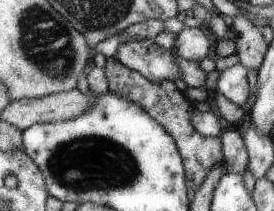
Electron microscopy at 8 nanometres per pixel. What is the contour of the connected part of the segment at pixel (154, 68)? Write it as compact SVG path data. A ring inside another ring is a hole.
M154 40L124 41L114 55L120 63L137 71L152 83L178 80L180 67L170 49L158 46Z

